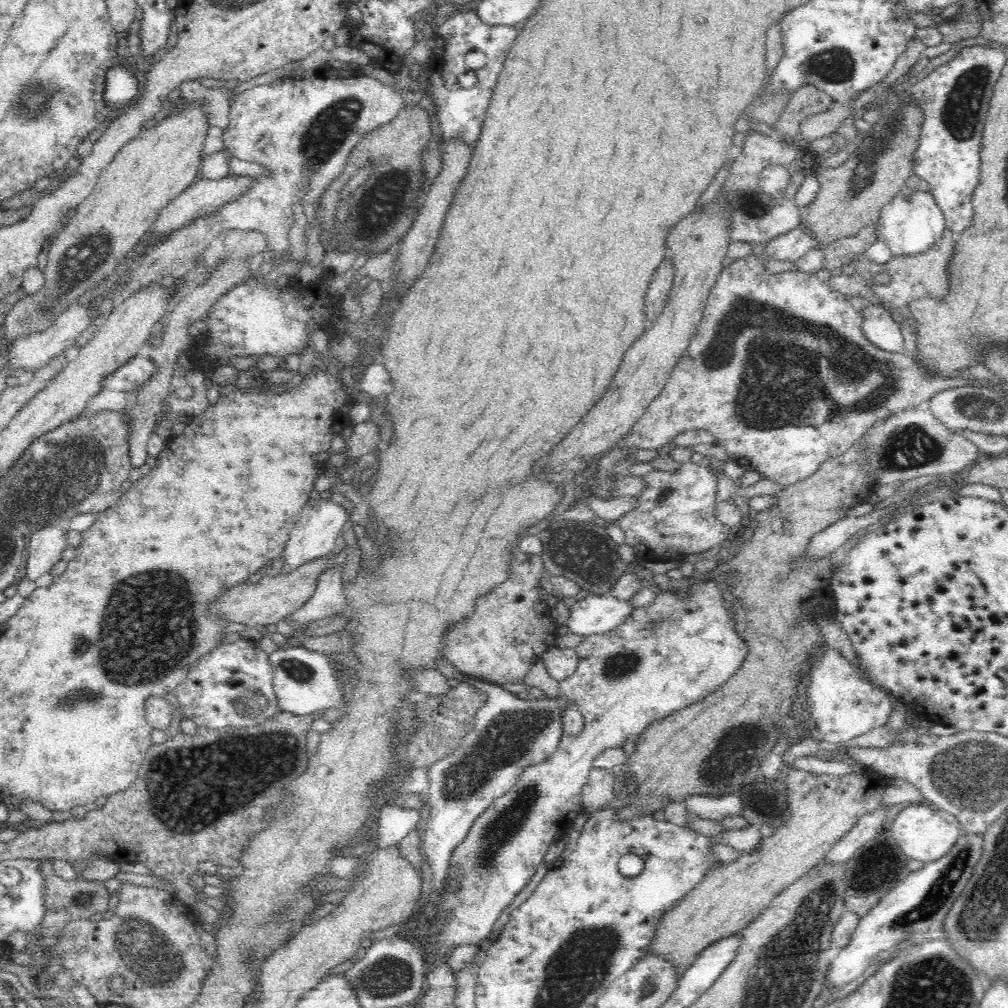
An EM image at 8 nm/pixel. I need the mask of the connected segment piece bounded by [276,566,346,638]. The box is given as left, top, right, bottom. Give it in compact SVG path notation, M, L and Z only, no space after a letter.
M332 566L318 576L316 590L287 620L276 623L276 631L286 638L296 636L297 625L310 625L316 620L335 617L342 612L346 597L341 579L342 566Z

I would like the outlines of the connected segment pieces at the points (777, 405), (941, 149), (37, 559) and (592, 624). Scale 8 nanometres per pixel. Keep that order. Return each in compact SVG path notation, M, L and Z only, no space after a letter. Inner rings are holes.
M750 254L744 256L744 258L738 258L717 276L717 281L709 292L701 324L697 329L697 334L692 338L688 351L674 368L662 393L648 406L640 420L637 420L631 431L627 433L626 438L618 442L624 448L658 449L673 442L681 432L706 429L714 435L715 443L723 446L727 454L730 454L731 459L735 460L740 467L756 469L774 483L778 482L788 486L815 474L825 461L846 452L852 444L859 442L861 436L867 430L870 430L879 421L884 421L884 418L888 418L890 414L893 415L906 409L926 406L932 396L936 396L938 392L950 388L964 386L998 388L993 379L978 379L976 377L970 378L970 380L962 377L942 378L936 373L929 372L921 362L917 362L914 357L907 356L906 353L886 352L877 348L870 340L866 339L863 332L864 317L850 303L849 297L832 288L828 281L820 281L816 273L800 272L794 268L783 272L767 273L764 269L767 262L766 258L761 257L762 261L758 257L760 255Z
M964 47L923 80L906 84L909 102L915 102L924 115L919 145L911 156L913 172L928 182L929 193L945 216L945 228L954 234L962 235L974 220L972 196L979 181L983 129L989 102L1006 61L1003 47Z
M47 524L47 527L28 535L27 579L35 581L50 572L61 559L62 551L68 546L66 533L56 524Z
M610 594L588 595L568 603L570 615L566 625L569 632L584 637L614 630L635 610L627 600L618 600Z

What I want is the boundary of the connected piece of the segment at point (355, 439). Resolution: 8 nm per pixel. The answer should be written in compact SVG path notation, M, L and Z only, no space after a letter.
M372 419L358 425L353 423L351 425L354 427L353 431L345 441L348 456L346 460L358 462L362 455L381 447L380 429L378 429L378 423L374 423Z

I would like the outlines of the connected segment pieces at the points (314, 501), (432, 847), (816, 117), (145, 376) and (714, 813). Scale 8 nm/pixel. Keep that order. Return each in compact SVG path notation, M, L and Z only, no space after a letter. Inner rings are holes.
M315 494L310 497L308 502L303 506L300 520L296 521L294 528L290 531L289 539L284 548L282 559L285 561L284 571L291 571L305 562L328 555L336 548L336 540L342 532L342 528L349 525L348 511L341 505L331 501L317 497Z
M474 677L464 680L470 686L487 694L486 702L474 714L475 723L452 754L437 760L427 767L429 776L428 802L430 817L423 835L424 852L427 855L428 868L432 872L430 887L432 892L439 892L449 876L449 860L453 851L462 844L470 832L472 824L488 809L494 801L509 791L517 783L526 768L547 761L558 748L563 735L561 716L566 707L574 707L571 700L560 697L532 698L527 695L517 696L504 690L501 685L489 683Z
M832 104L830 110L807 116L800 124L800 135L804 135L807 142L818 140L836 133L841 122L850 114L852 104Z
M136 356L132 358L127 364L124 364L117 372L108 376L103 381L103 390L134 392L149 382L156 374L159 368L151 360L151 358L144 358Z
M737 793L730 795L688 795L684 801L689 812L696 814L703 820L722 822L724 818L741 816L744 814L744 804Z

